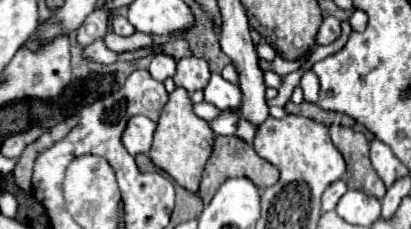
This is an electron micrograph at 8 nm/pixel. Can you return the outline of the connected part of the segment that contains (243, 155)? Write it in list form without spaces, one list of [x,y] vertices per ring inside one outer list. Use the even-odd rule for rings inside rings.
[[[217,136],[215,138],[215,146],[213,146],[213,154],[205,166],[205,172],[203,172],[203,180],[201,180],[201,188],[199,188],[199,196],[203,198],[205,204],[211,202],[213,194],[217,192],[217,188],[227,180],[227,178],[235,178],[235,176],[245,176],[249,178],[257,188],[269,188],[273,186],[277,180],[279,180],[279,170],[269,164],[267,160],[259,158],[257,152],[253,150],[251,144],[243,142],[241,138],[237,136]]]

